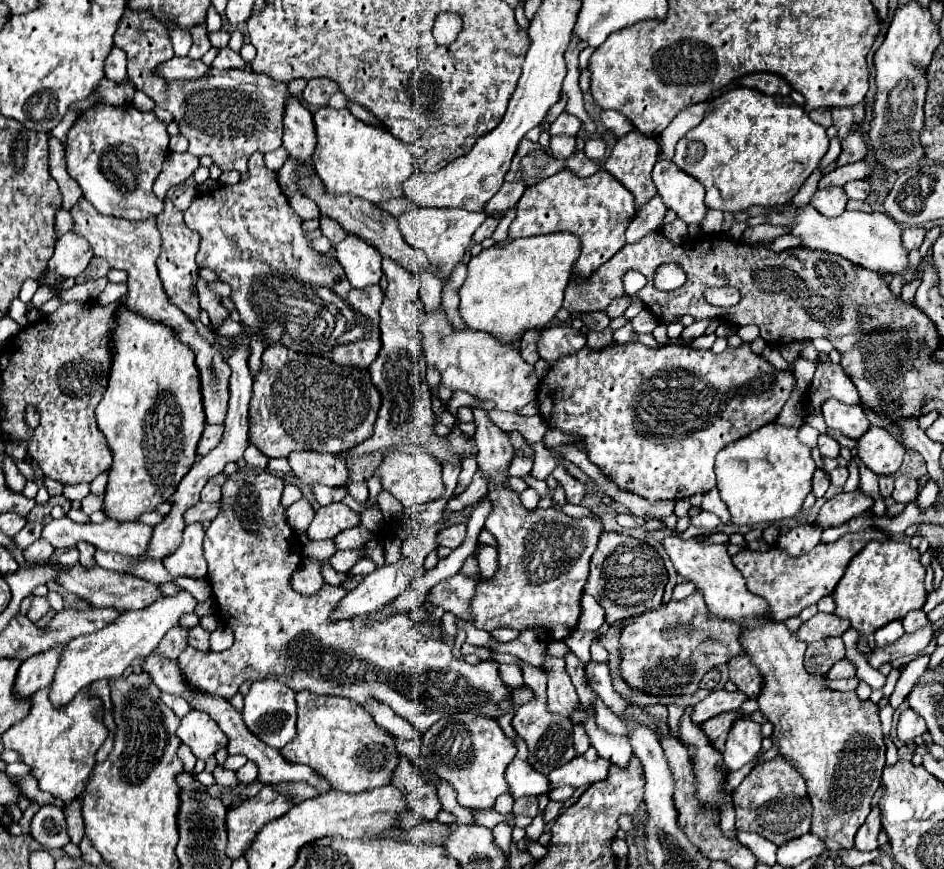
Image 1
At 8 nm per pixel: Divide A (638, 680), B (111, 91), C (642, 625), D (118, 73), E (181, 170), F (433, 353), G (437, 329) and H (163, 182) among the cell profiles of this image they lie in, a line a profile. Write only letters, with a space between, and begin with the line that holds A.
A C
B
D
E H
F G

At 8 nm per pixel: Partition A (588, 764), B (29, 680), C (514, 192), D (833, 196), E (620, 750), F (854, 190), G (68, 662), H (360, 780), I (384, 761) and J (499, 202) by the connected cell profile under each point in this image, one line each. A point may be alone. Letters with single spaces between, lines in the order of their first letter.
A
B
C J
D
E
F
G
H I

